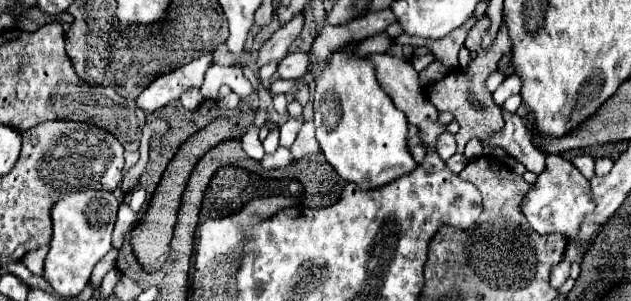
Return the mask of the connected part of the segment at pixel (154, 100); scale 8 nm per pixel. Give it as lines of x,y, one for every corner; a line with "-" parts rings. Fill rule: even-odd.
204,53
196,61
190,61
184,67
160,75
140,93
140,97
136,99
138,107
144,111
156,111
168,105
170,101
178,99
186,89
202,85
204,73
212,65
214,65
214,53

